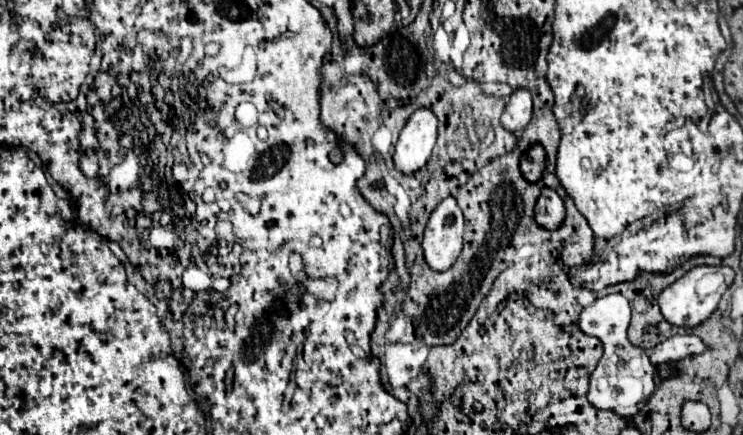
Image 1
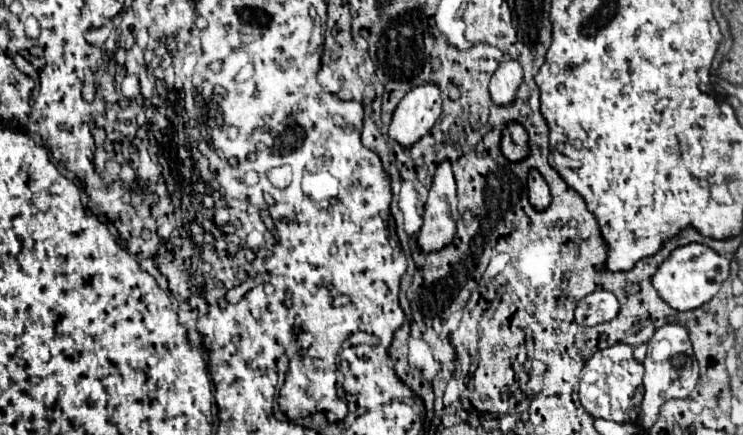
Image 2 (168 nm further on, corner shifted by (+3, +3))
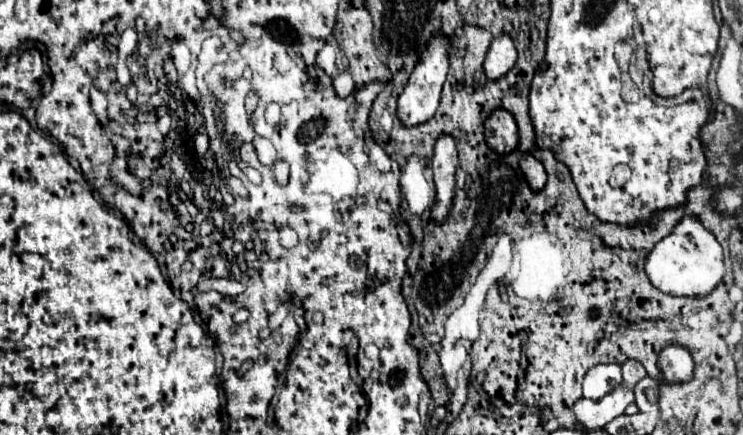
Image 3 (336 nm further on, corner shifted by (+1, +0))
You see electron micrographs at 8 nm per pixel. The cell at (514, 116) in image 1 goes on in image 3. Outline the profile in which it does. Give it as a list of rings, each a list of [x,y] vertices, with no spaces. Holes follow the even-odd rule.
[[[499,33],[493,37],[487,57],[483,61],[483,69],[487,79],[495,81],[499,77],[503,77],[517,61],[517,51],[515,45],[511,41],[511,37],[507,37],[507,33]]]

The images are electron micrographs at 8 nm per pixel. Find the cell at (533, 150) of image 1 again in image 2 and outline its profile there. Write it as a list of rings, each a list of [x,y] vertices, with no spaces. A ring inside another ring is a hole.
[[[509,124],[503,130],[501,152],[511,162],[521,162],[529,156],[529,136],[521,124]]]

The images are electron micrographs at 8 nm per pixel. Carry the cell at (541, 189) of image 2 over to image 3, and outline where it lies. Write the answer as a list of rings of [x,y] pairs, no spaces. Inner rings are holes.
[[[523,153],[519,165],[521,165],[521,171],[523,171],[525,177],[527,177],[529,187],[531,187],[533,191],[541,191],[541,189],[545,187],[545,183],[547,183],[547,173],[545,173],[543,165],[541,165],[531,153]]]

